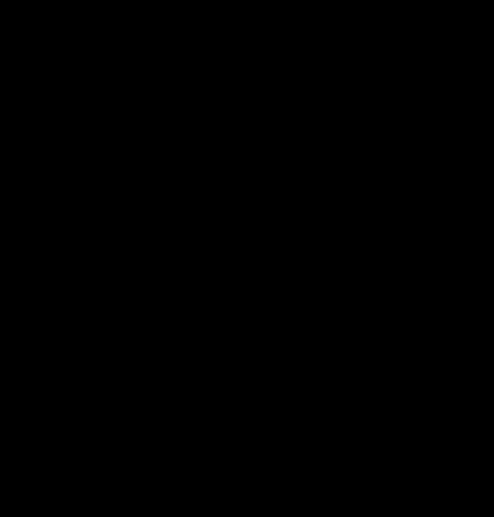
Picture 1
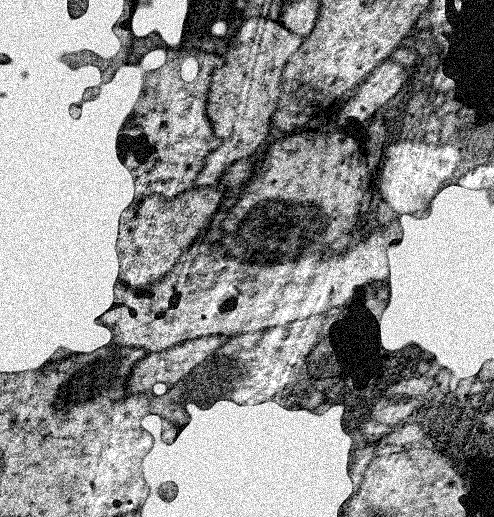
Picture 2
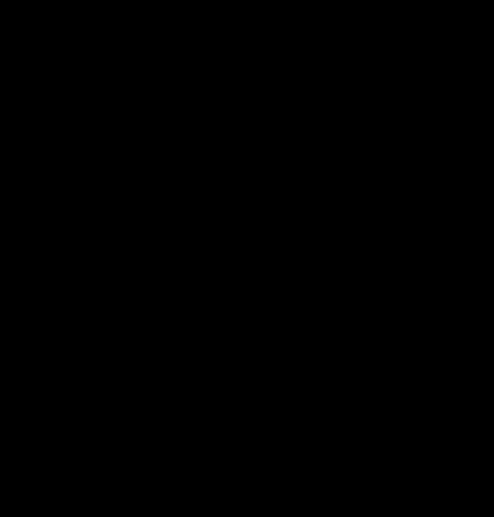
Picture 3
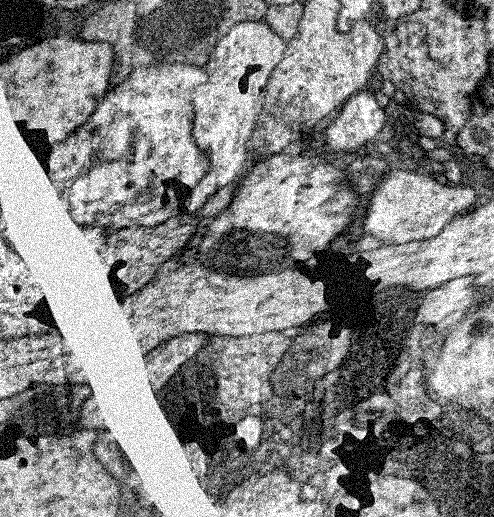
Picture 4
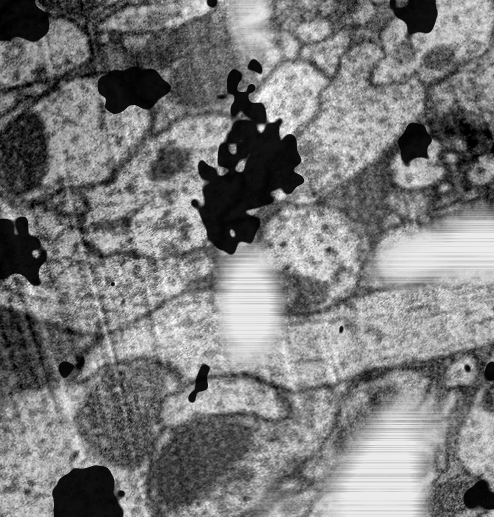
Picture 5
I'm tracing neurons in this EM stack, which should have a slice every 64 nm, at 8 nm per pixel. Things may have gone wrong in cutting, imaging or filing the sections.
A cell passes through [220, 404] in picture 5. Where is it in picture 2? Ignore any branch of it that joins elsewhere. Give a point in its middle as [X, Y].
[158, 373]

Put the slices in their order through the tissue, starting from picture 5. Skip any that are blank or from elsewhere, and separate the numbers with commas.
5, 4, 2

